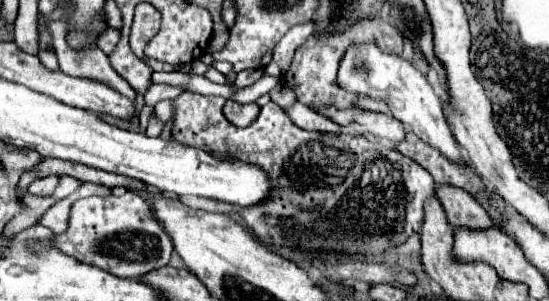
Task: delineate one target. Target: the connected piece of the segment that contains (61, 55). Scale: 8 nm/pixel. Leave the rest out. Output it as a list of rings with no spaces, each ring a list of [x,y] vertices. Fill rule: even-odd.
[[[63,20],[51,22],[49,24],[49,32],[53,36],[53,48],[57,52],[57,60],[59,60],[59,68],[65,74],[75,74],[79,78],[95,78],[97,82],[103,82],[107,86],[111,86],[113,90],[119,90],[121,94],[127,94],[127,98],[135,100],[137,92],[129,86],[129,82],[125,82],[111,66],[109,58],[97,48],[91,46],[87,52],[75,52],[67,46],[65,36],[67,36],[67,26]]]

